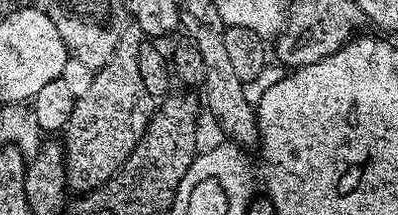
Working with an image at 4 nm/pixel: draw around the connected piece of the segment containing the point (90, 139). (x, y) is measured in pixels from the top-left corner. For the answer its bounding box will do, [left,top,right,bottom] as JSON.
[63,28,155,194]

